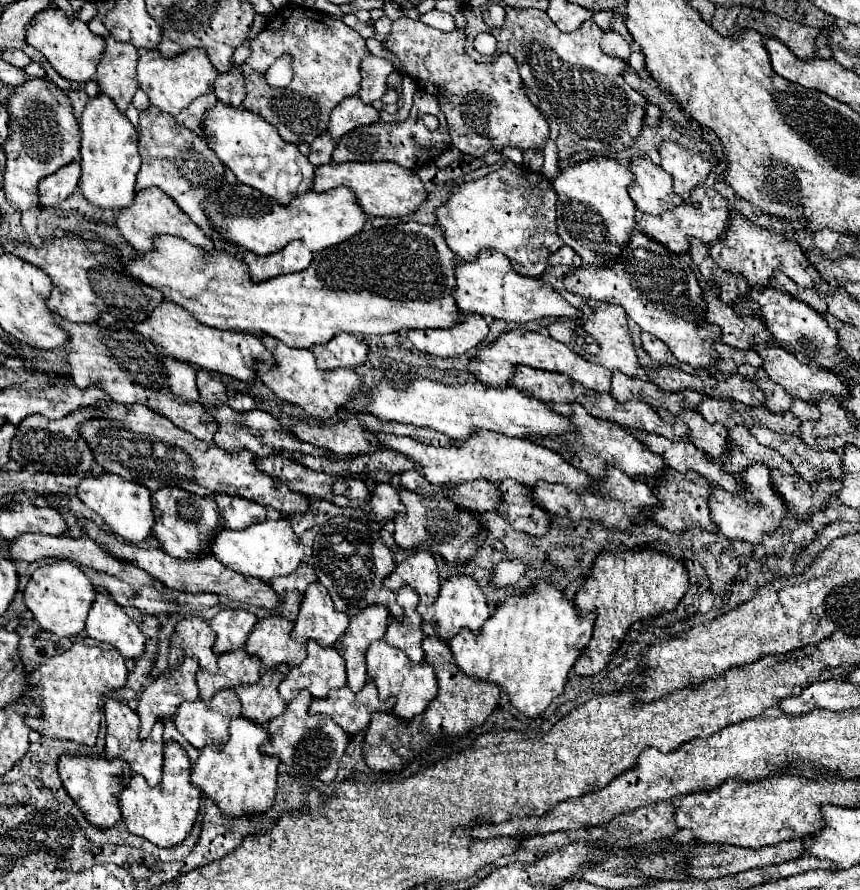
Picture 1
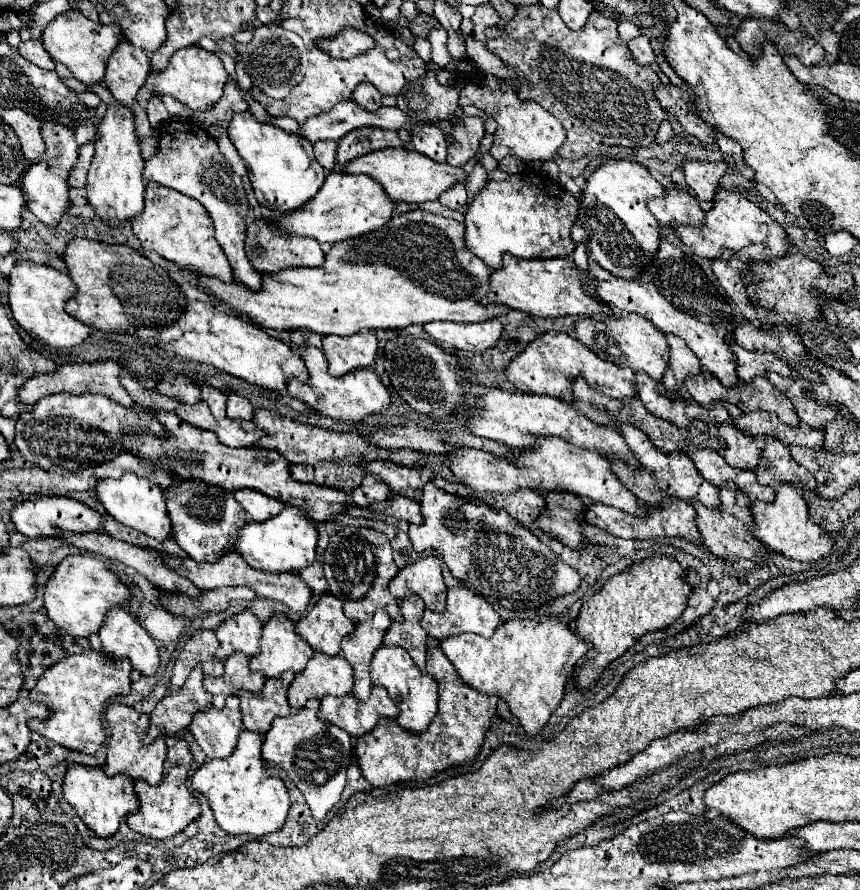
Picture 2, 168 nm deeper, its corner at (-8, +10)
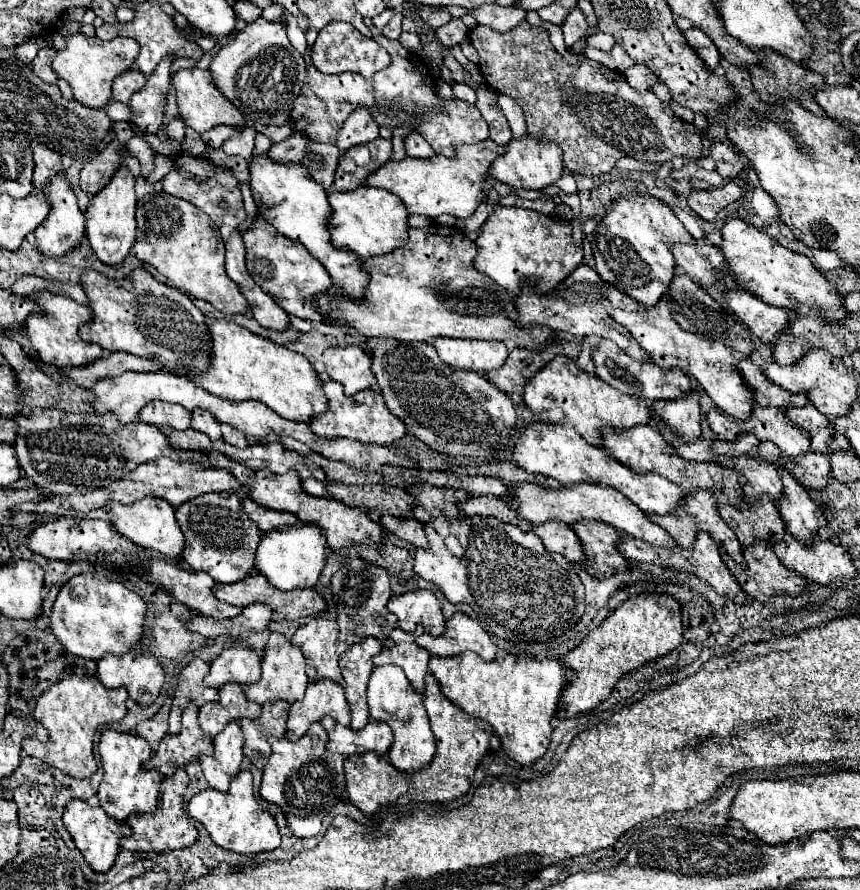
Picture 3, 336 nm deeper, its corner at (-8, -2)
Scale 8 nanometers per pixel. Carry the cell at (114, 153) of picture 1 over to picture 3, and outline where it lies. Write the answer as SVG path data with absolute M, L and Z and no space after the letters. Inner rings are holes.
M123 166L115 172L111 182L91 198L87 212L85 212L85 234L95 252L95 256L109 266L121 266L127 258L131 246L135 244L135 178Z

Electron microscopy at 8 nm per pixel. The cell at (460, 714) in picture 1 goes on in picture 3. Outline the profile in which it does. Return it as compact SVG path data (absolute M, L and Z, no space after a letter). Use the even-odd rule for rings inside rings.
M431 674L425 676L425 708L431 720L431 730L437 742L437 754L433 762L421 772L405 774L395 770L387 758L377 756L373 752L351 756L345 760L345 788L347 800L357 806L365 816L373 816L387 804L409 804L409 802L449 802L467 794L475 768L489 750L489 734L493 728L483 720L475 720L465 714L461 708L455 708L443 694L439 684Z

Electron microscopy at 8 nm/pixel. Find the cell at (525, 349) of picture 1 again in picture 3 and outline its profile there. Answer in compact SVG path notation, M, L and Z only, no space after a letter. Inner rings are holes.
M567 356L553 358L541 368L525 386L525 404L549 424L573 424L583 438L593 446L603 446L603 430L627 430L639 424L649 424L651 414L645 400L637 396L621 394L619 390L605 384L601 378L591 378L581 372L575 362Z

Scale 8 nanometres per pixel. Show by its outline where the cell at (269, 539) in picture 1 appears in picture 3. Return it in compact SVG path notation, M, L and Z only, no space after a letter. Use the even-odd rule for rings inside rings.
M315 524L289 526L265 532L257 548L257 570L279 590L313 588L325 568L327 540L321 528Z

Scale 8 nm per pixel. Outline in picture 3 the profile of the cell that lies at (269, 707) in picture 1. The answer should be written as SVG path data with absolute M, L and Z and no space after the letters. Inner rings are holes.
M277 700L277 702L265 704L259 718L255 720L245 718L239 722L243 736L245 736L243 752L251 760L251 764L257 766L259 770L263 770L263 766L267 764L269 752L271 752L267 736L283 738L285 734L287 710L289 710L289 704L285 704L283 700Z

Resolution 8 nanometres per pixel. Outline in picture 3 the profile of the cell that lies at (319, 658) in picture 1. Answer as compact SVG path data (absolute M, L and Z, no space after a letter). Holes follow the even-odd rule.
M319 680L307 686L305 698L291 704L285 738L299 740L305 736L313 722L319 722L323 716L335 718L341 726L349 726L349 704L343 694L343 686L331 680Z

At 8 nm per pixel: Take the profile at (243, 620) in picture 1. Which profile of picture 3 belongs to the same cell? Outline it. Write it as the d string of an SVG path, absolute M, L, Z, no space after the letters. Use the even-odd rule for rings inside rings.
M235 644L221 652L211 664L211 672L205 678L209 688L221 688L223 684L237 682L241 686L257 682L261 676L261 662L255 650L247 644Z

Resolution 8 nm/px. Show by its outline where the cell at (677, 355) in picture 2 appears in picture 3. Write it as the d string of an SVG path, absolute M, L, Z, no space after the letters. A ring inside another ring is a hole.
M693 390L681 400L659 400L651 404L651 410L659 416L659 420L673 430L681 442L691 444L701 438L701 410L699 410L699 394Z

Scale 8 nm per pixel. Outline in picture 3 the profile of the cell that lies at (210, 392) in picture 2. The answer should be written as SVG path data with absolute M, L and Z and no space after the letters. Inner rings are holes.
M201 408L193 410L193 418L191 418L191 426L189 428L207 434L211 440L219 440L221 438L219 422L213 420L213 416L207 410L201 410Z

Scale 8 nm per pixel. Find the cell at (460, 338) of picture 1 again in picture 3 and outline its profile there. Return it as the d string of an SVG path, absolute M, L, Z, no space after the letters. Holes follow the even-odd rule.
M439 338L433 342L433 346L445 364L469 372L489 372L501 368L509 356L503 342Z

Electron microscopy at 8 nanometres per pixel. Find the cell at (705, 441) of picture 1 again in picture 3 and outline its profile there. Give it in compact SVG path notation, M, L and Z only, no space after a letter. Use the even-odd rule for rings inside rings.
M743 456L735 460L735 468L747 478L743 492L751 504L757 504L763 494L769 494L769 498L775 502L781 498L783 484L775 464L767 464L767 462L759 462L757 458Z

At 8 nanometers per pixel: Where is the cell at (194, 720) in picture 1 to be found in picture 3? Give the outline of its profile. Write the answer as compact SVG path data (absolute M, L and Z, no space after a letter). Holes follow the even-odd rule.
M237 722L227 724L225 730L215 736L213 746L215 746L213 758L209 756L199 758L203 776L209 788L227 792L231 780L241 772L243 764L243 734L239 724Z

